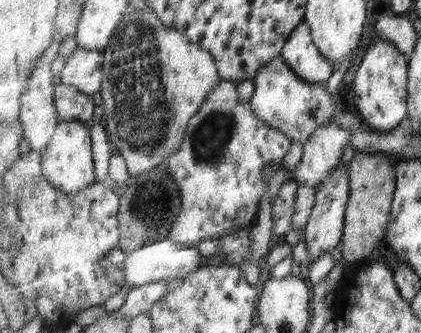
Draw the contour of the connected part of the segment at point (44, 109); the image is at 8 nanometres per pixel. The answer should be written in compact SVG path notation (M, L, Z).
M55 41L44 54L42 61L33 71L30 81L26 84L22 99L22 111L19 118L23 128L22 134L27 140L30 150L41 153L49 146L57 125L61 121L55 104L54 92L56 87L53 85L55 84L55 80L53 80L55 74L52 71L53 61L59 54L59 46L61 46L60 41Z

